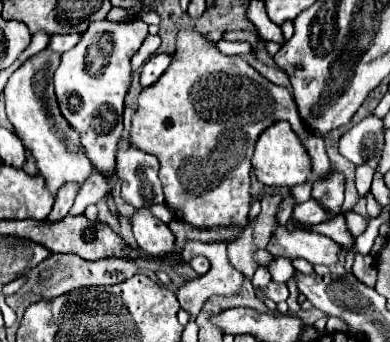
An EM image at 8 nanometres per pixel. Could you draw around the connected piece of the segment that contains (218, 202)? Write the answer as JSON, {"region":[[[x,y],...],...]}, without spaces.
{"region":[[[194,30],[180,32],[176,48],[178,50],[174,52],[168,70],[160,76],[158,82],[144,88],[138,98],[138,112],[132,120],[130,142],[160,160],[160,182],[164,188],[166,206],[174,212],[174,218],[184,220],[186,224],[196,228],[220,232],[220,242],[230,244],[238,238],[238,230],[248,224],[248,212],[252,204],[250,158],[262,130],[280,120],[290,122],[292,130],[312,156],[312,168],[316,176],[324,176],[330,172],[330,160],[326,156],[322,136],[318,132],[312,132],[304,124],[304,120],[300,120],[300,112],[296,112],[296,102],[284,86],[276,86],[260,76],[240,56],[222,54],[212,42],[204,40],[204,36]]]}

